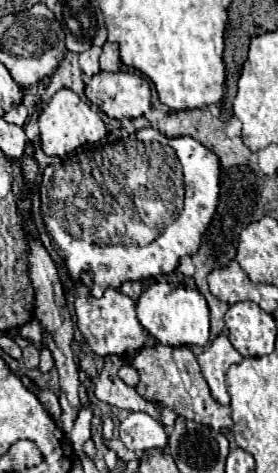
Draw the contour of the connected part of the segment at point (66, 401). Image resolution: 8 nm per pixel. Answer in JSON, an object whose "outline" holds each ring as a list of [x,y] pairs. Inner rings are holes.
{"outline":[[[33,235],[33,239],[29,239],[29,265],[31,265],[31,281],[35,287],[35,319],[41,323],[43,327],[43,343],[51,349],[53,359],[55,359],[55,367],[59,371],[59,381],[61,381],[61,395],[59,395],[59,403],[63,409],[61,415],[61,427],[65,433],[71,431],[73,421],[77,419],[79,413],[79,367],[73,361],[73,351],[71,351],[71,341],[73,341],[73,319],[71,313],[67,309],[67,301],[63,295],[63,287],[61,281],[57,277],[57,269],[53,259],[49,257],[49,253],[45,251],[45,247],[41,245],[41,241],[37,239],[37,235]]]}

